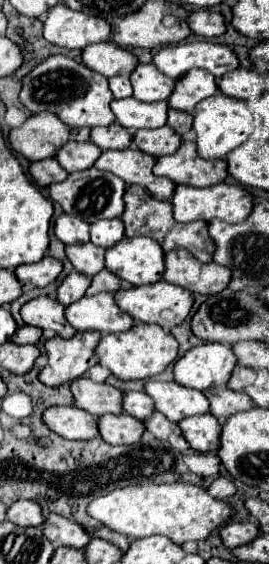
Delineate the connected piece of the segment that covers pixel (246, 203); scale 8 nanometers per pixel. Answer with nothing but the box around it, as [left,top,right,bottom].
[171,182,253,224]

